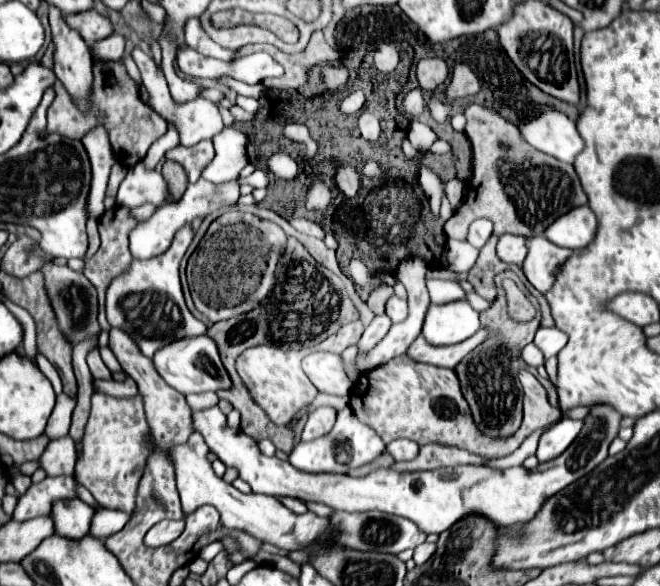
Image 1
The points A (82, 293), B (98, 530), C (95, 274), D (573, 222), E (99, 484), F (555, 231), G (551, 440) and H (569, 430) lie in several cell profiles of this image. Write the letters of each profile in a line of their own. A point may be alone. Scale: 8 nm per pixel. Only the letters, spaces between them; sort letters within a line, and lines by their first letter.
A
B
C
D F
E
G H

